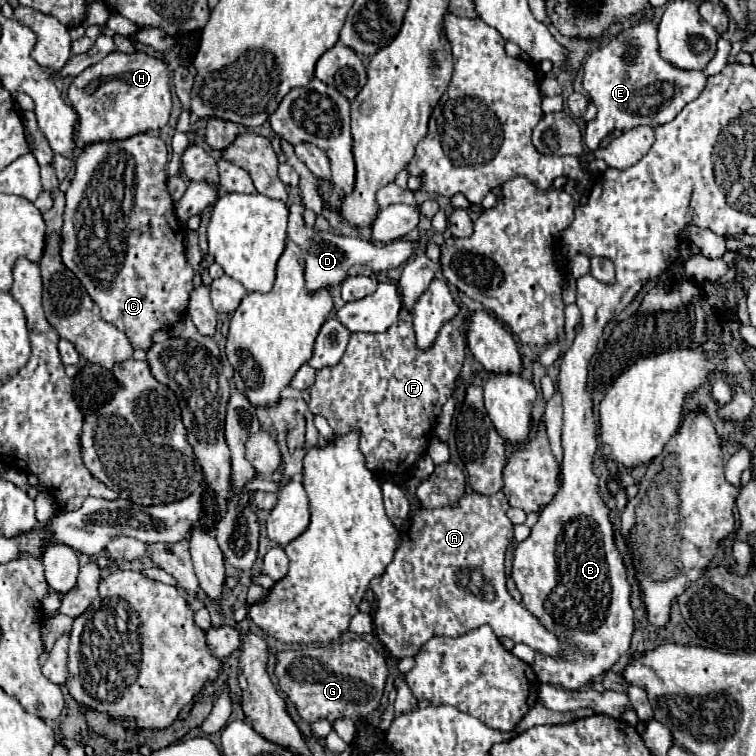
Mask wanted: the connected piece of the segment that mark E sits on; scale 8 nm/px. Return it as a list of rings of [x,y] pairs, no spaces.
[[[644,19],[638,23],[632,23],[616,33],[612,41],[606,45],[600,45],[590,51],[584,63],[584,75],[582,75],[582,85],[588,93],[590,103],[596,105],[598,115],[594,121],[586,123],[584,131],[584,143],[586,145],[600,145],[602,137],[606,137],[608,131],[612,129],[634,129],[640,125],[650,125],[650,127],[660,127],[664,123],[670,123],[690,101],[698,99],[700,93],[706,87],[706,75],[704,71],[686,71],[680,69],[668,61],[662,59],[658,51],[658,21],[656,19]]]

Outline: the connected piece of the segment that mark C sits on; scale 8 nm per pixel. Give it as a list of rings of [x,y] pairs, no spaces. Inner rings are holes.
[[[140,133],[134,135],[126,141],[110,141],[110,143],[98,143],[98,145],[86,145],[86,149],[80,151],[76,159],[76,175],[66,191],[66,209],[64,209],[64,227],[62,227],[62,263],[82,281],[84,289],[92,297],[92,301],[100,307],[100,315],[106,323],[112,323],[120,331],[124,331],[132,343],[134,349],[148,349],[152,345],[152,335],[160,329],[172,329],[178,321],[186,317],[186,305],[190,303],[190,293],[192,293],[192,279],[194,279],[194,269],[186,261],[184,255],[184,235],[186,227],[176,219],[174,213],[174,203],[172,197],[166,189],[166,165],[168,165],[168,149],[162,139],[156,135]]]

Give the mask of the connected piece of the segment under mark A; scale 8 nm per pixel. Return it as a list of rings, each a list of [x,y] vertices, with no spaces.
[[[502,491],[494,495],[464,493],[456,505],[410,511],[410,527],[402,535],[392,563],[382,577],[370,581],[378,603],[376,635],[396,659],[414,657],[432,637],[462,637],[480,625],[490,625],[498,637],[526,643],[534,651],[560,655],[558,637],[542,629],[506,589],[504,553],[512,539],[506,511],[508,501]]]

